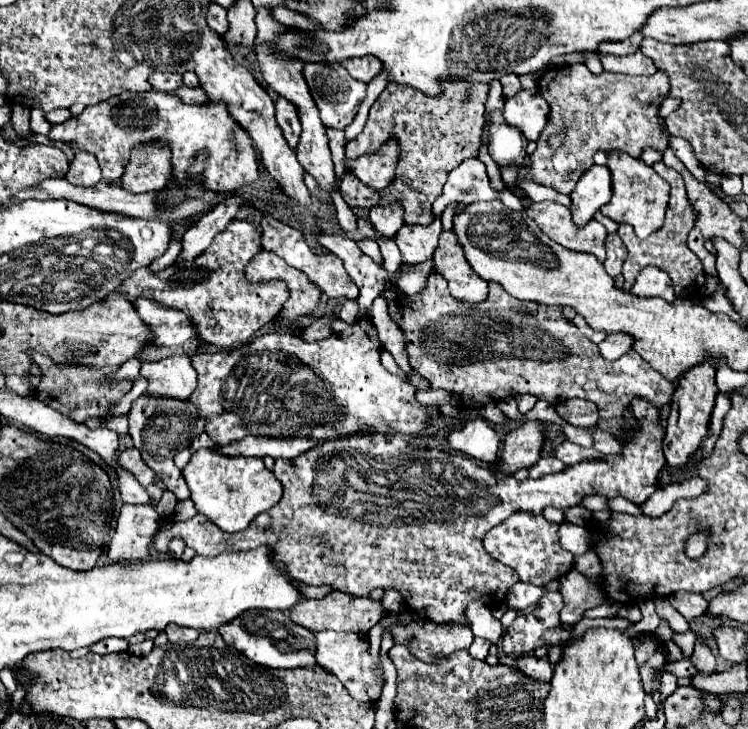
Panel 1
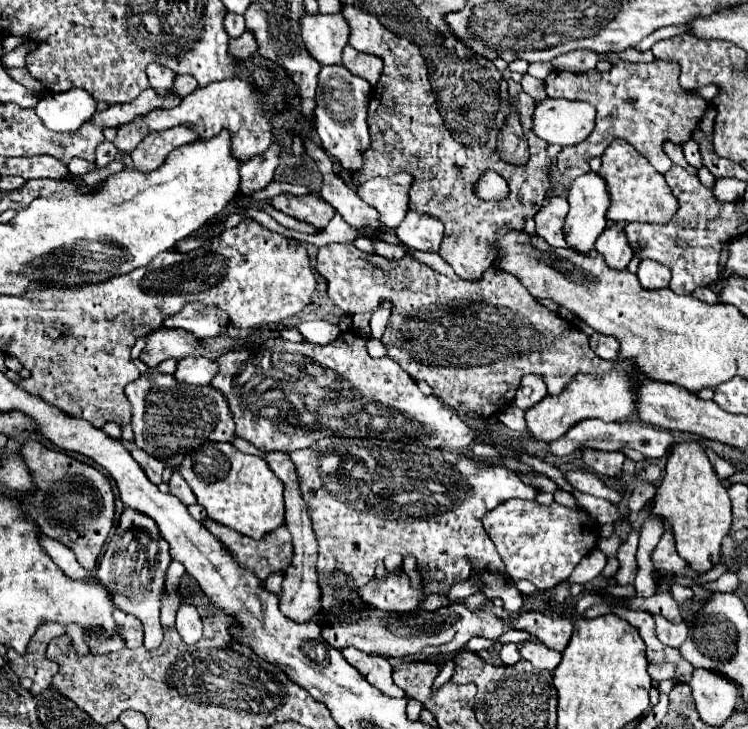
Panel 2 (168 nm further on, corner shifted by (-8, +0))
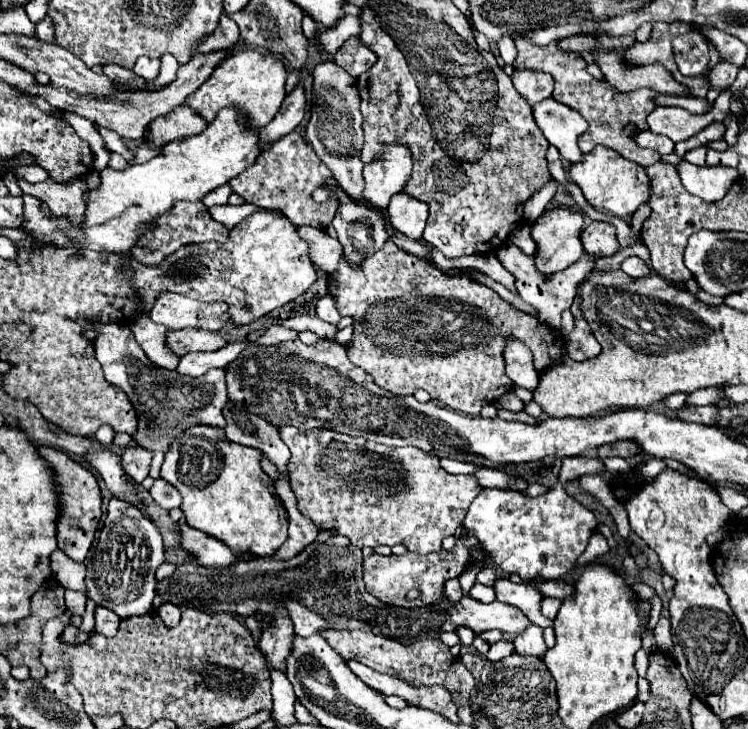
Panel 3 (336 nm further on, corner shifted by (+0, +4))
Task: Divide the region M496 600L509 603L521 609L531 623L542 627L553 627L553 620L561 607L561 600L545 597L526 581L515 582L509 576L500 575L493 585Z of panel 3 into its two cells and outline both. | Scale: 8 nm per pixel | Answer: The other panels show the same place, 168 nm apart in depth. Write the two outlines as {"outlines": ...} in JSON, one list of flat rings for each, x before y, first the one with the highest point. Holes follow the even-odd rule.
{"outlines":[[[500,575,499,579,493,585,496,600,509,603,521,609,526,614,531,623,542,627,553,627,553,620,542,616,540,612,540,602,543,596,528,585,526,581,515,582,509,576]],[[545,597,540,602,540,612,542,612,543,617,554,620,558,610,561,607,561,600,551,597]]]}

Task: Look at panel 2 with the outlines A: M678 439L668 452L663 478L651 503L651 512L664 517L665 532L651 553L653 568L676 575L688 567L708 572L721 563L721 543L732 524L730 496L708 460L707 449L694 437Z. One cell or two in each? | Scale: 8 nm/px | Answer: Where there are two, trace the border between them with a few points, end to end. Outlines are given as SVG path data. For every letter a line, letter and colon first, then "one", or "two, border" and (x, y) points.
A: two, border (665, 529), (667, 528), (673, 534), (675, 550), (689, 566)

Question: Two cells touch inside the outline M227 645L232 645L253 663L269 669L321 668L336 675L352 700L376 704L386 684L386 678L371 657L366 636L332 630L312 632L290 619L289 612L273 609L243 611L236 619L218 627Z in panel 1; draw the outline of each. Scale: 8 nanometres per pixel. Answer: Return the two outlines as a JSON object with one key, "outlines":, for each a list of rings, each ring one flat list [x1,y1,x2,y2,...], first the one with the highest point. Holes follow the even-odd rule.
{"outlines":[[[273,609,243,611,236,619,218,627,220,636,227,645,232,645,253,663,269,669,297,669,319,666,316,659,316,636,314,632,290,619,289,612]],[[332,630,314,632,314,636,316,636,316,659,319,666,336,675,352,700,376,704,386,684,386,678,375,659,371,657,369,639,356,633]]]}

